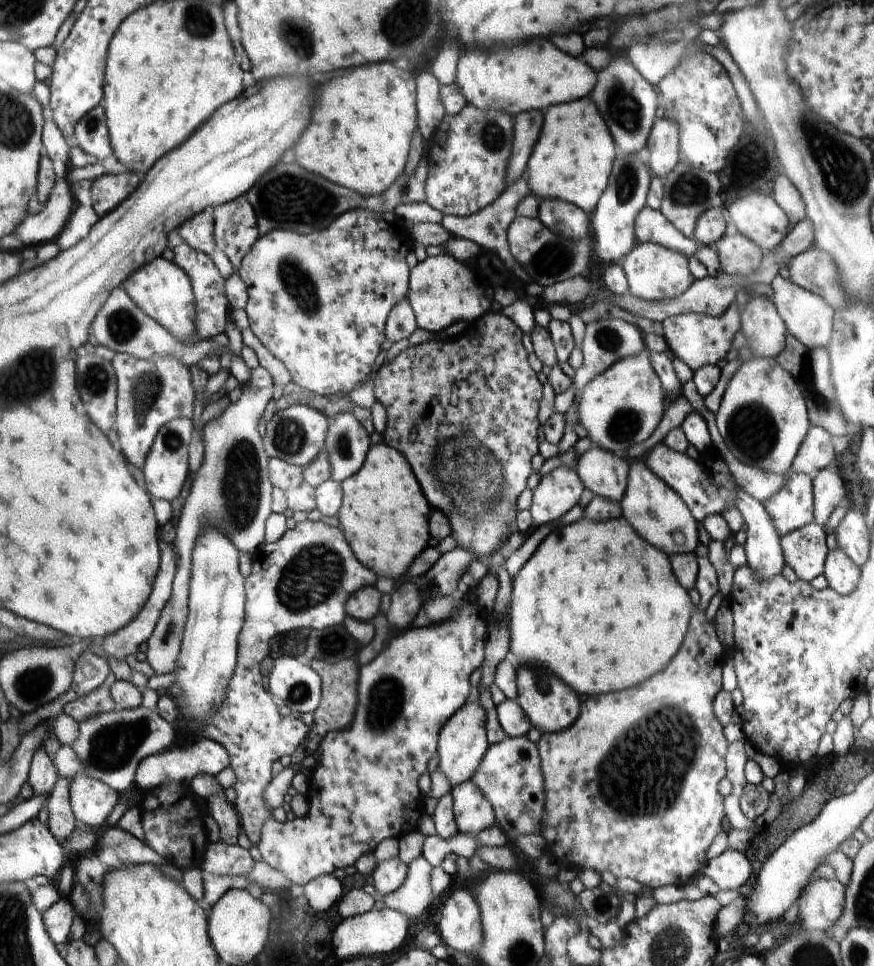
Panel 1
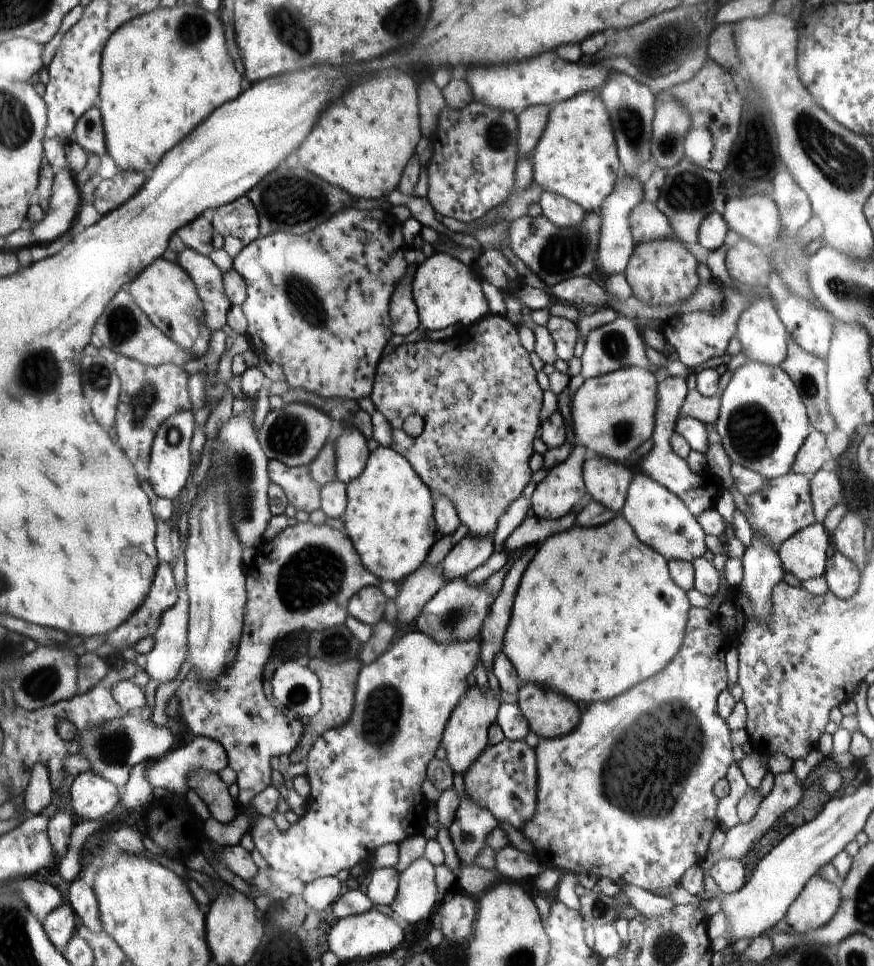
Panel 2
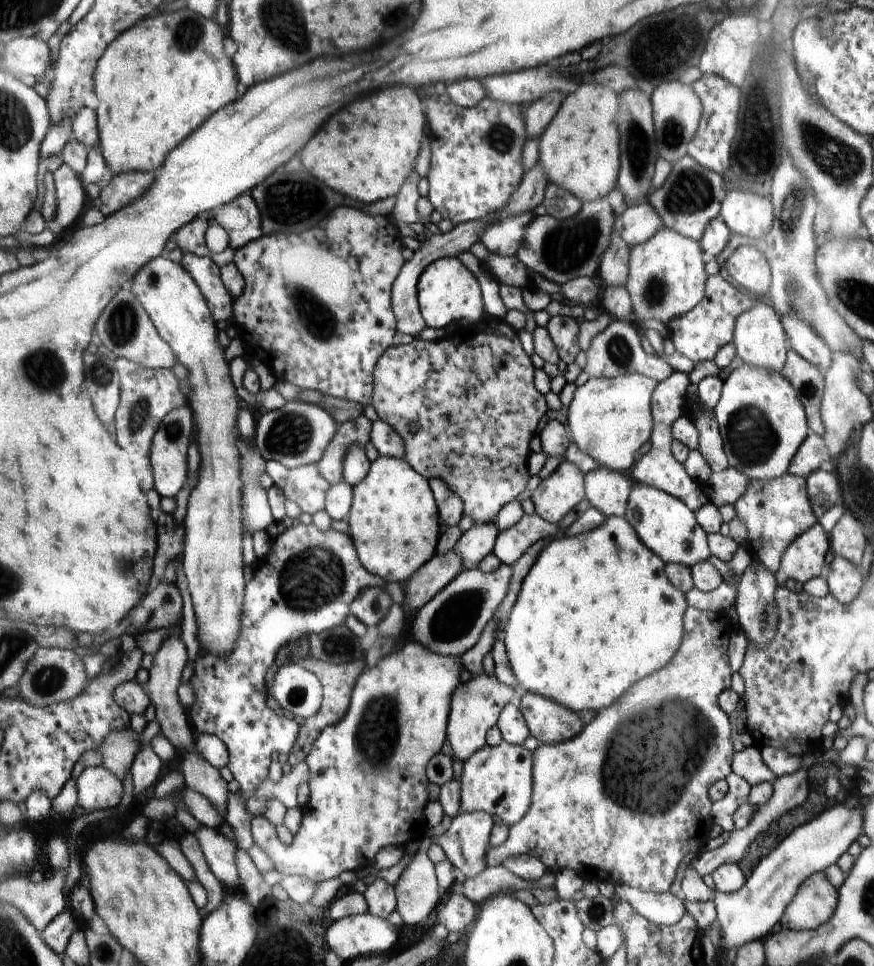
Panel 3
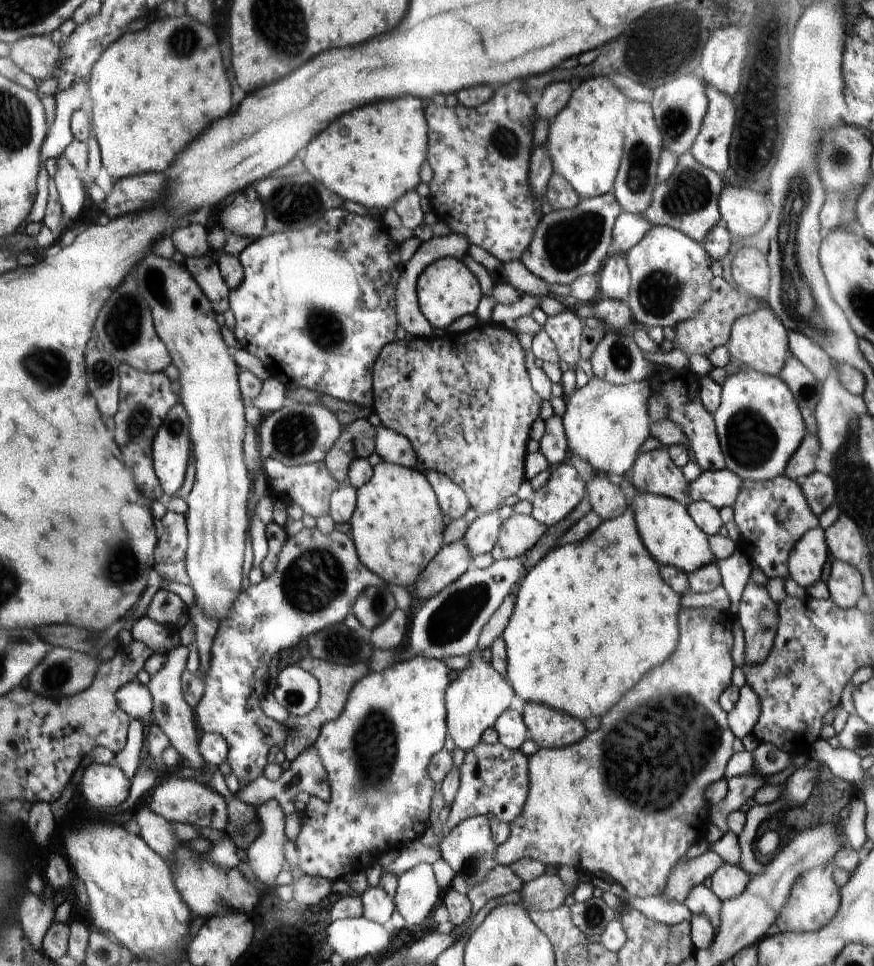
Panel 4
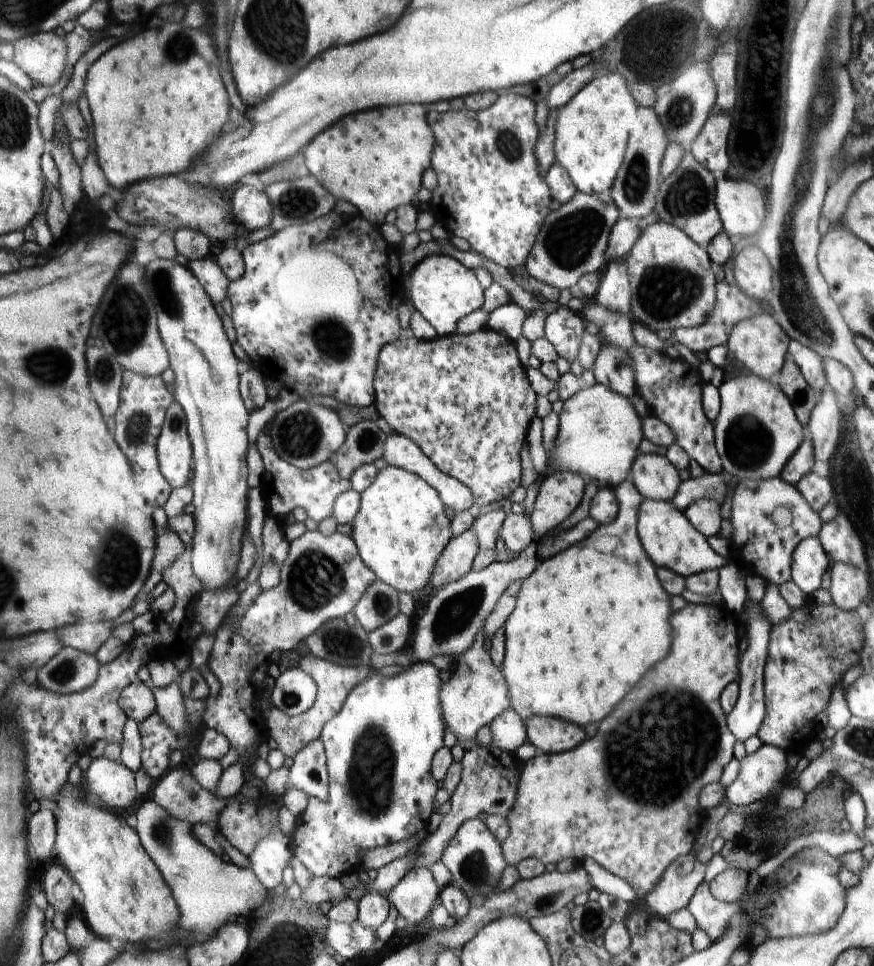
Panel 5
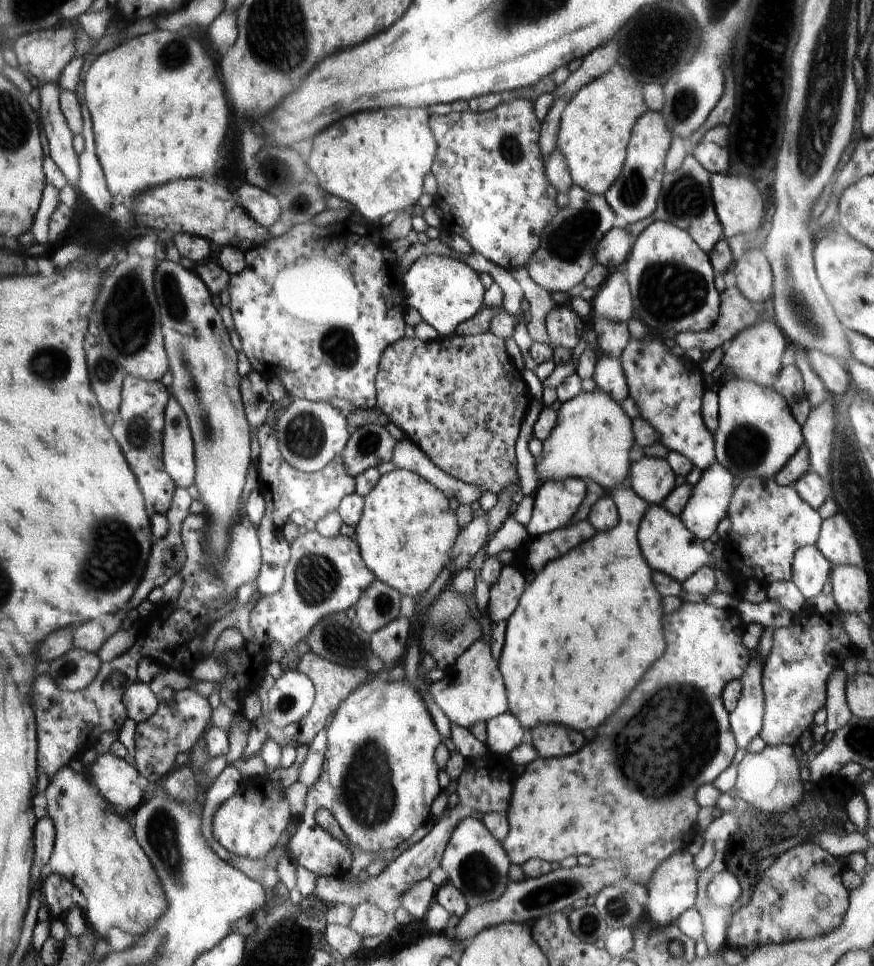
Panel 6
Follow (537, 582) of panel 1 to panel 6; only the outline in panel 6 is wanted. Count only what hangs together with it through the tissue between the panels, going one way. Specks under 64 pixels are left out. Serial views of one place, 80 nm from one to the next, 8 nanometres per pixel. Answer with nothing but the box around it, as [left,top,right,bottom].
[497,488,666,732]

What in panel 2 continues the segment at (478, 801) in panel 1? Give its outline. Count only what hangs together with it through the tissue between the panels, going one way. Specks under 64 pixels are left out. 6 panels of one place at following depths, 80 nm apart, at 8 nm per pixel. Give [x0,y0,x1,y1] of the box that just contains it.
[448,776,499,865]

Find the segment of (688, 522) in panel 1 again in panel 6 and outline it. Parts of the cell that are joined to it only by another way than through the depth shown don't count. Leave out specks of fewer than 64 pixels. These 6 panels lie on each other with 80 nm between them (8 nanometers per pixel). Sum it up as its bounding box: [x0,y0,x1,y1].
[640,504,730,584]

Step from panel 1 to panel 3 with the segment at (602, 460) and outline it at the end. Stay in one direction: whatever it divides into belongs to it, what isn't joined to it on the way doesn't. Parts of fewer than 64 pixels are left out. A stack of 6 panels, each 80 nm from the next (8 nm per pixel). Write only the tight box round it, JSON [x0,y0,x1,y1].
[584,466,634,517]

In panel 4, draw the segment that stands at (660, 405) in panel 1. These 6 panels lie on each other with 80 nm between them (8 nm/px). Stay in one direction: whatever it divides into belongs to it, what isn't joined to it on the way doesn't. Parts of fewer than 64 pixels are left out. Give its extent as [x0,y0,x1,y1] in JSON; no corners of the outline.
[562,376,653,482]

